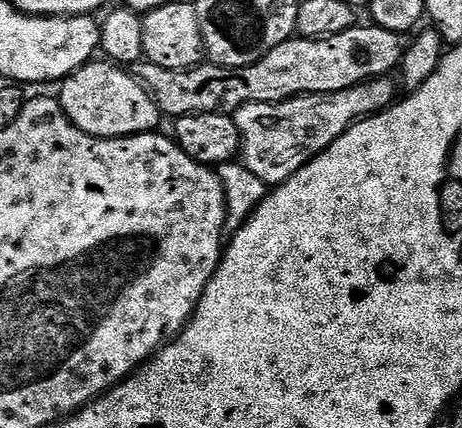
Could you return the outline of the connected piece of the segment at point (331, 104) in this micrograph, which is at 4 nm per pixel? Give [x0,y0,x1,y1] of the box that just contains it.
[232,76,396,187]

